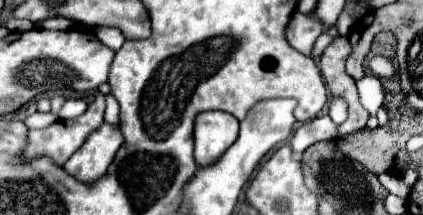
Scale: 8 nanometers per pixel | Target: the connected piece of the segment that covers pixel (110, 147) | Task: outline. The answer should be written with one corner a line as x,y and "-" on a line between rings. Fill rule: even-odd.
105,121
97,131
93,131
93,135
89,135
83,147
77,149
63,167
83,183
97,181
101,175
105,175
121,145
123,133
119,125

